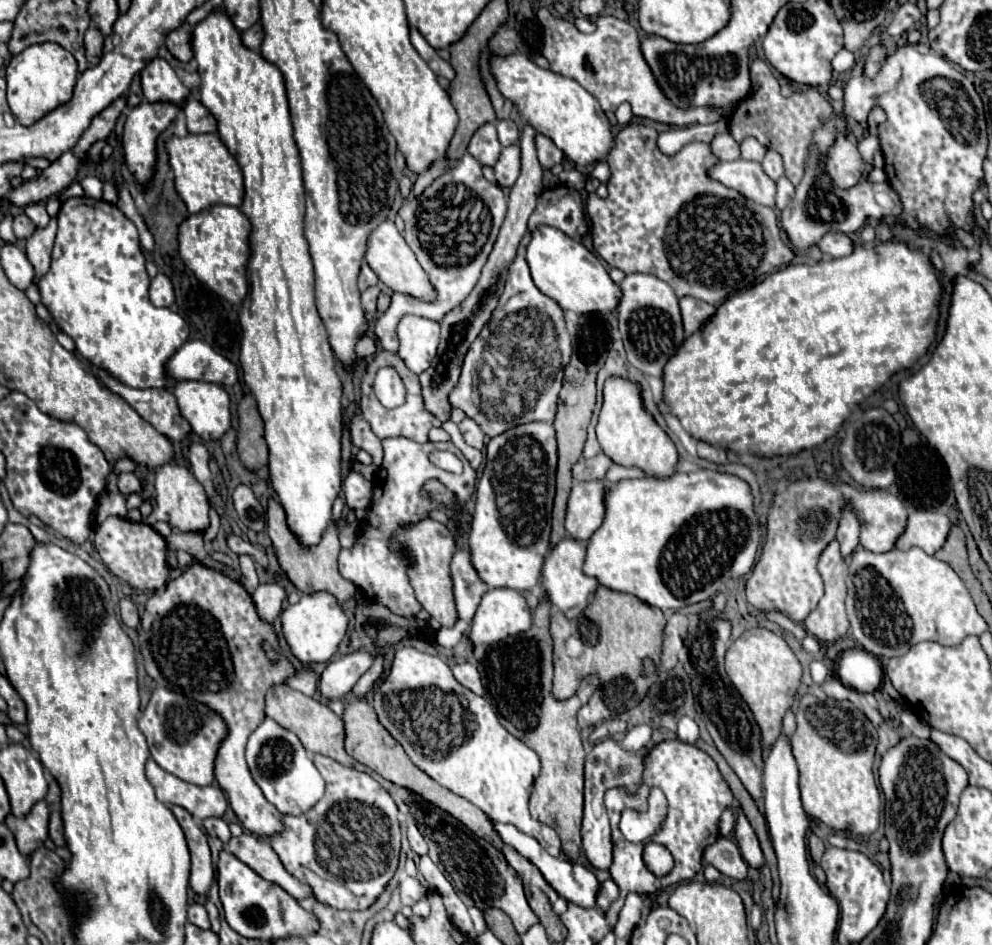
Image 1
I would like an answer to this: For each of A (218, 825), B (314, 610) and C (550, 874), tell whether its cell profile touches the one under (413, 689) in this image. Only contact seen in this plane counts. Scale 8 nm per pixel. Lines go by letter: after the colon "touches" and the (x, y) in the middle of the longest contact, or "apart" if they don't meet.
A: apart
B: apart
C: touches (530, 836)

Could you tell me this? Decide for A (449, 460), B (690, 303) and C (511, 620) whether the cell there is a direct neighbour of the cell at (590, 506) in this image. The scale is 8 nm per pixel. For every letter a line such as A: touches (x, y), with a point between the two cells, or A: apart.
A: apart
B: apart
C: apart

